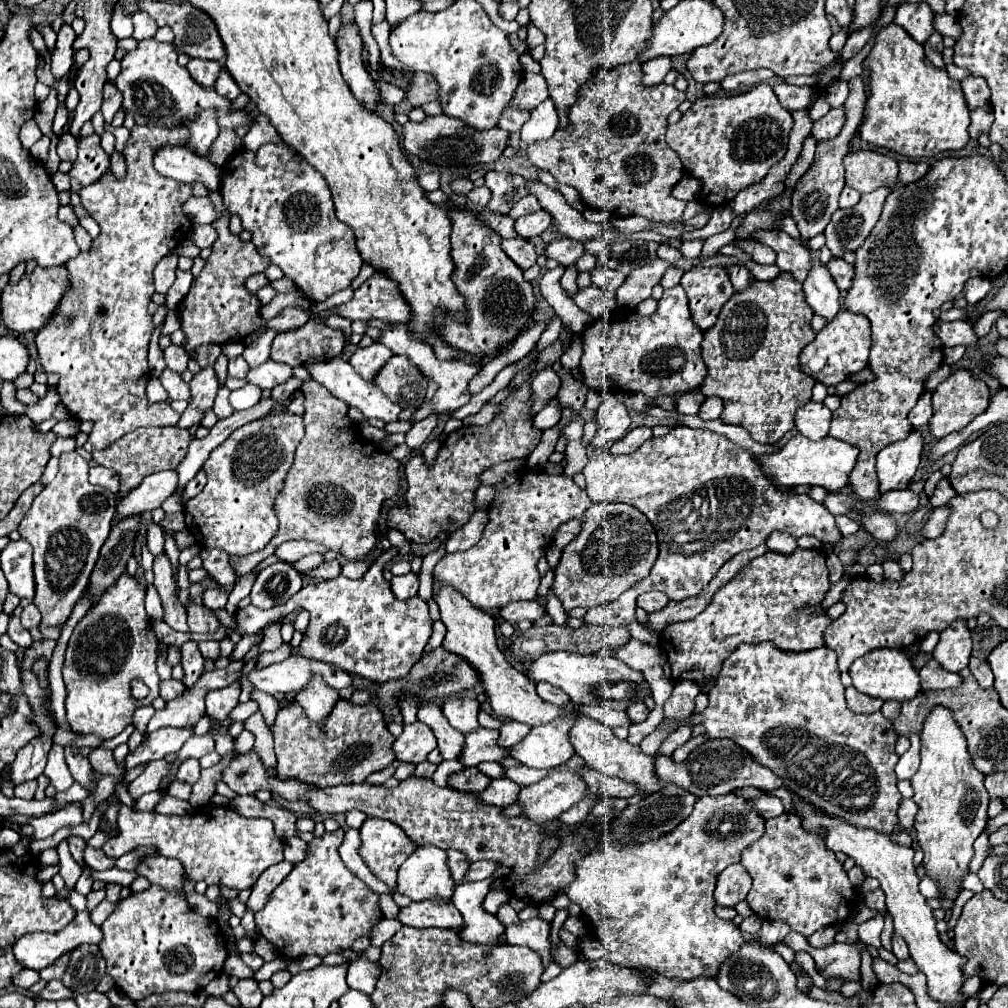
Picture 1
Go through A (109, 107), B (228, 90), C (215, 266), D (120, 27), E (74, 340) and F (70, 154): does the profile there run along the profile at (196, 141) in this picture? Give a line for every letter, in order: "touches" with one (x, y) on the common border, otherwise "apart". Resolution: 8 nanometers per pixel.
A: apart
B: apart
C: apart
D: apart
E: touches (187, 137)
F: apart

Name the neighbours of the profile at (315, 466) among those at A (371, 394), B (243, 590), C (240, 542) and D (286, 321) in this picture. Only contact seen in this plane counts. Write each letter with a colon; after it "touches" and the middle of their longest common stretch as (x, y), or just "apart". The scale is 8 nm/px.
A: touches (330, 392)
B: touches (244, 574)
C: touches (277, 495)
D: apart

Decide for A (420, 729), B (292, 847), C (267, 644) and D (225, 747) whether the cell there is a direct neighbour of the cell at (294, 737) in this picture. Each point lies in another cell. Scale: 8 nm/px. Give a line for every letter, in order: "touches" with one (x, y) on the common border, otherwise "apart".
A: touches (394, 750)
B: apart
C: apart
D: apart

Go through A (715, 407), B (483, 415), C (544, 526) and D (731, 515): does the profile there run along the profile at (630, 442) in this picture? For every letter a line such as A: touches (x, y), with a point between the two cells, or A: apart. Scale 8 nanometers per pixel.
A: apart
B: apart
C: apart
D: touches (628, 453)

